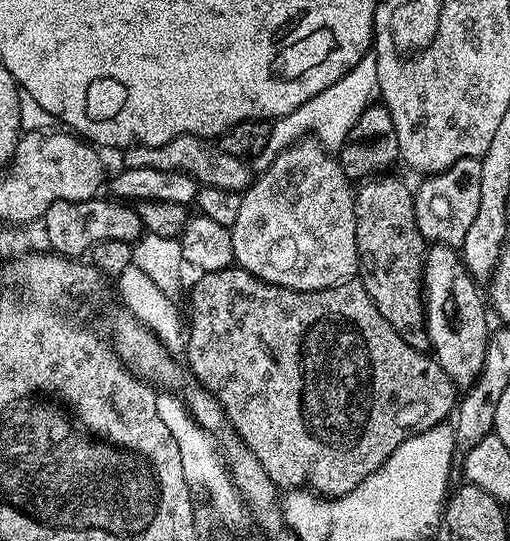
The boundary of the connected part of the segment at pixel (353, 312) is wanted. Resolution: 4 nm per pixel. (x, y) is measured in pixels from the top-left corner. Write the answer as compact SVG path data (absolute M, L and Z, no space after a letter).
M232 266L225 270L217 270L216 272L205 272L198 277L200 280L196 282L195 289L191 292L191 324L189 320L189 331L185 336L185 353L187 352L187 364L191 367L191 372L196 376L198 383L202 385L206 391L210 392L216 400L219 401L219 407L223 409L223 414L228 425L232 424L235 427L235 432L238 439L244 446L250 450L257 458L257 462L261 462L261 466L265 470L265 474L272 482L275 483L276 489L284 490L283 488L316 488L319 492L324 492L327 498L338 498L347 495L366 476L372 476L378 468L383 467L383 464L393 454L393 450L405 442L408 436L423 432L427 428L432 428L438 424L444 423L456 411L457 408L457 389L455 383L445 374L445 370L441 370L441 366L432 358L426 351L409 346L409 342L405 342L399 337L398 332L393 330L393 326L389 326L389 322L385 322L385 318L381 318L381 314L377 310L377 306L373 302L373 298L369 298L369 294L363 288L362 283L358 279L352 278L346 284L338 284L336 288L326 288L320 292L293 292L290 288L279 288L276 284L266 284L264 280L259 280L253 274L249 274L244 268Z

